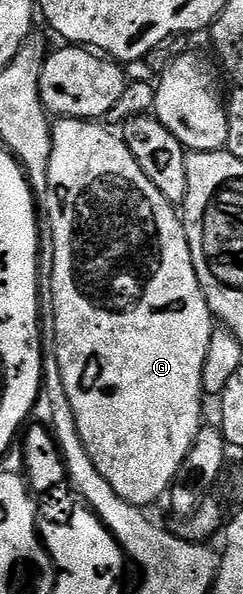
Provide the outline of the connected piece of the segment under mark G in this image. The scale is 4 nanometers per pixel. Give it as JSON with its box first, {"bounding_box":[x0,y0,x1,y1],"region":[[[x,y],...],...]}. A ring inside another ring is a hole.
{"bounding_box":[47,117,214,507],"region":[[[77,117],[59,118],[52,126],[52,151],[48,172],[47,192],[52,192],[52,205],[48,209],[48,221],[52,224],[50,234],[54,239],[54,316],[57,323],[58,367],[65,385],[68,402],[77,423],[80,442],[96,465],[97,471],[110,483],[110,487],[124,501],[137,507],[149,507],[160,496],[167,494],[175,485],[180,469],[187,461],[193,443],[200,434],[204,417],[204,368],[210,351],[214,318],[206,303],[206,295],[194,271],[192,252],[184,223],[177,206],[151,181],[124,142],[119,132],[111,133],[99,120],[83,121]]]}

